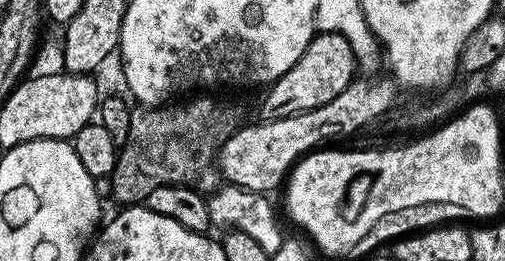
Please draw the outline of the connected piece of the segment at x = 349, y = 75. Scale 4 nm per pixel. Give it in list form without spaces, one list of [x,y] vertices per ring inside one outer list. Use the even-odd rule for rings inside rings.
[[[316,32],[309,47],[305,47],[305,55],[301,55],[301,59],[297,59],[297,63],[293,63],[293,67],[289,67],[289,71],[264,92],[267,94],[259,105],[258,116],[265,121],[276,121],[325,107],[325,103],[333,103],[333,99],[337,99],[337,95],[341,95],[356,77],[357,66],[349,39],[336,33]]]

